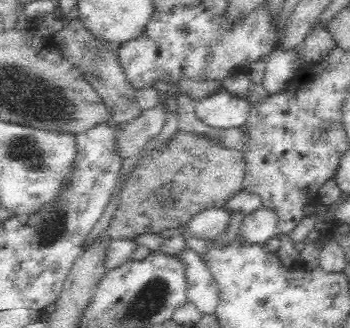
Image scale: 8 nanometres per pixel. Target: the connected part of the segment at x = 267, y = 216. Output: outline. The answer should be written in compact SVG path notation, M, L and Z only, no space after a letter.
M263 206L247 213L240 224L238 236L247 243L264 246L265 243L277 236L276 212Z

